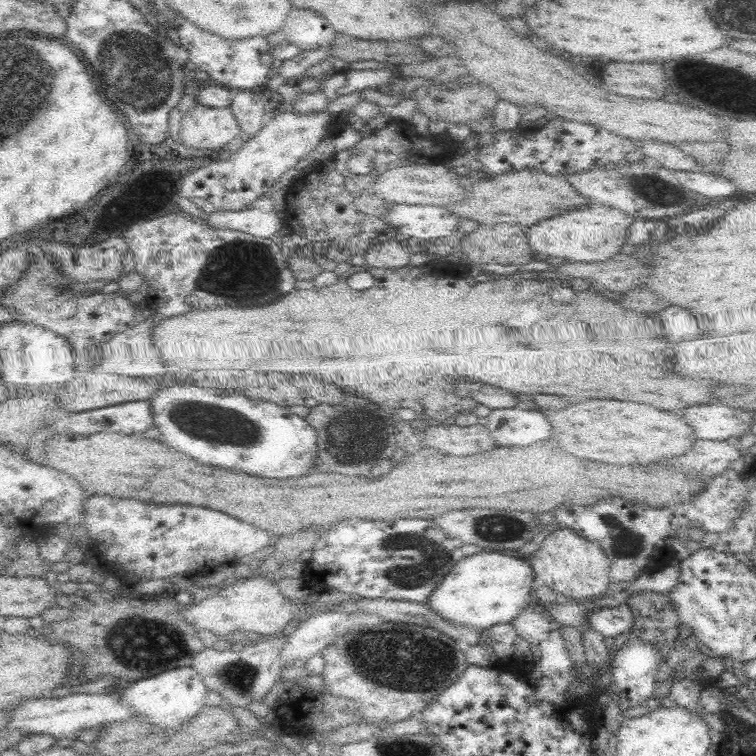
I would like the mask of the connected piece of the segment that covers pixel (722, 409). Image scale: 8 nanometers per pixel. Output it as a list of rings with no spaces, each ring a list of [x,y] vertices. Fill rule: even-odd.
[[[692,406],[684,410],[684,418],[688,426],[696,432],[702,440],[726,440],[726,438],[740,437],[748,433],[755,421],[755,413],[732,410],[726,406]]]

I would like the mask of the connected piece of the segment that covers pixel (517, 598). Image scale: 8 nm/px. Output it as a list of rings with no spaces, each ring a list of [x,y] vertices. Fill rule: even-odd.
[[[484,550],[460,560],[438,583],[427,604],[446,622],[461,624],[480,633],[495,624],[510,623],[520,615],[531,604],[531,592],[535,587],[529,560]]]

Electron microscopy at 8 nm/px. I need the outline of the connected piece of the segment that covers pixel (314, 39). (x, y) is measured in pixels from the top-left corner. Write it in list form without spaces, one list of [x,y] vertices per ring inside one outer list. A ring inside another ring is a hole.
[[[292,10],[281,31],[285,34],[285,40],[300,50],[320,49],[334,38],[334,28],[330,22],[312,10]]]

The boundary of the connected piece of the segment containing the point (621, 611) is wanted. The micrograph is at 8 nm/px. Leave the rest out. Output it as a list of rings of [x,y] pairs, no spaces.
[[[628,604],[615,608],[600,608],[587,616],[587,622],[594,631],[598,631],[604,638],[614,638],[618,634],[633,630],[633,616]]]

